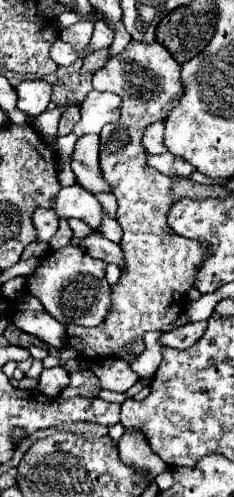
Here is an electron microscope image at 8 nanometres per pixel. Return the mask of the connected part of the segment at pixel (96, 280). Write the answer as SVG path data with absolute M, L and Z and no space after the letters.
M69 245L43 257L37 275L29 277L27 293L35 295L43 303L45 311L53 315L59 323L95 327L105 319L109 309L111 285L105 279L105 267L107 265L103 261L97 261L85 251Z

